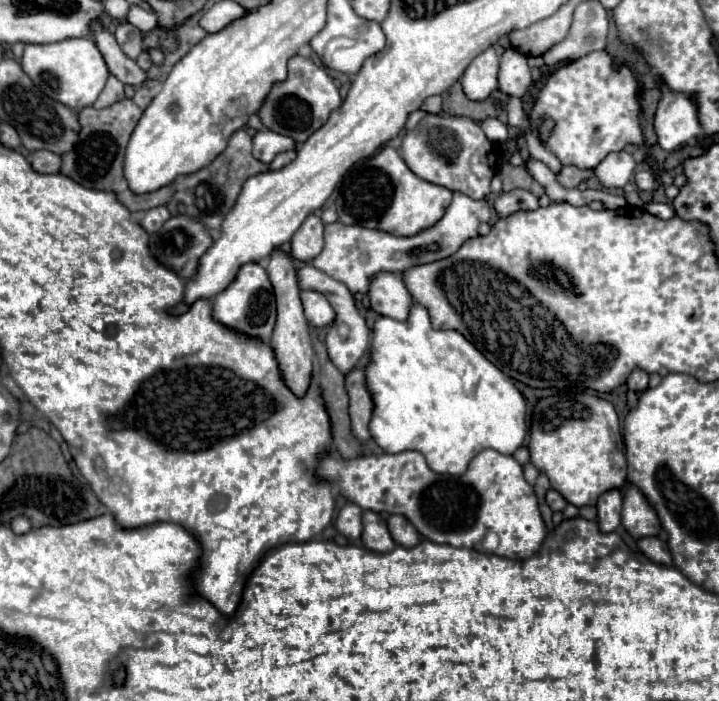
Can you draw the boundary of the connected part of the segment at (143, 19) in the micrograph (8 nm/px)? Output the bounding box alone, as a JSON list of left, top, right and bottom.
[126,6,156,32]

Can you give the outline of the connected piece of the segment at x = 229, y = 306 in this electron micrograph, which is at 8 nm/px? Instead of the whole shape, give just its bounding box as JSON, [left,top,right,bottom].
[212,262,276,342]

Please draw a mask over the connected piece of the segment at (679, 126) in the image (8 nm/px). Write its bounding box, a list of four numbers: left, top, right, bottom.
[654,82,702,150]

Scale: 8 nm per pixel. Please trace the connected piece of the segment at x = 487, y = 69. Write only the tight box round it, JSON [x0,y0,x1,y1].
[460,48,498,102]

